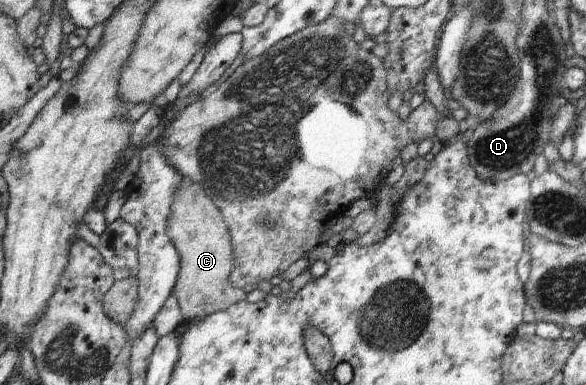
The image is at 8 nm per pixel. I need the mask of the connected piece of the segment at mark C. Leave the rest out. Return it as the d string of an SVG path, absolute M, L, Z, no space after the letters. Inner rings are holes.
M184 178L170 209L172 215L168 219L166 233L180 257L180 270L172 296L178 301L184 320L202 320L212 313L245 301L246 291L230 283L234 253L229 231L220 209L204 193L204 189L198 183Z

